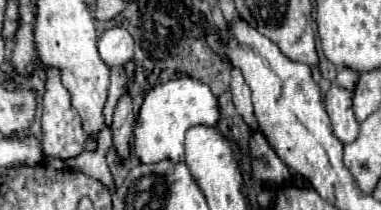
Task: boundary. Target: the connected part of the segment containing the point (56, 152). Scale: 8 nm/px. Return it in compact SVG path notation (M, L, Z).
M44 68L46 70L46 90L42 96L42 148L46 156L56 158L72 158L78 156L86 148L86 134L82 130L82 120L76 112L76 108L70 102L70 92L64 88L60 80L58 68Z

